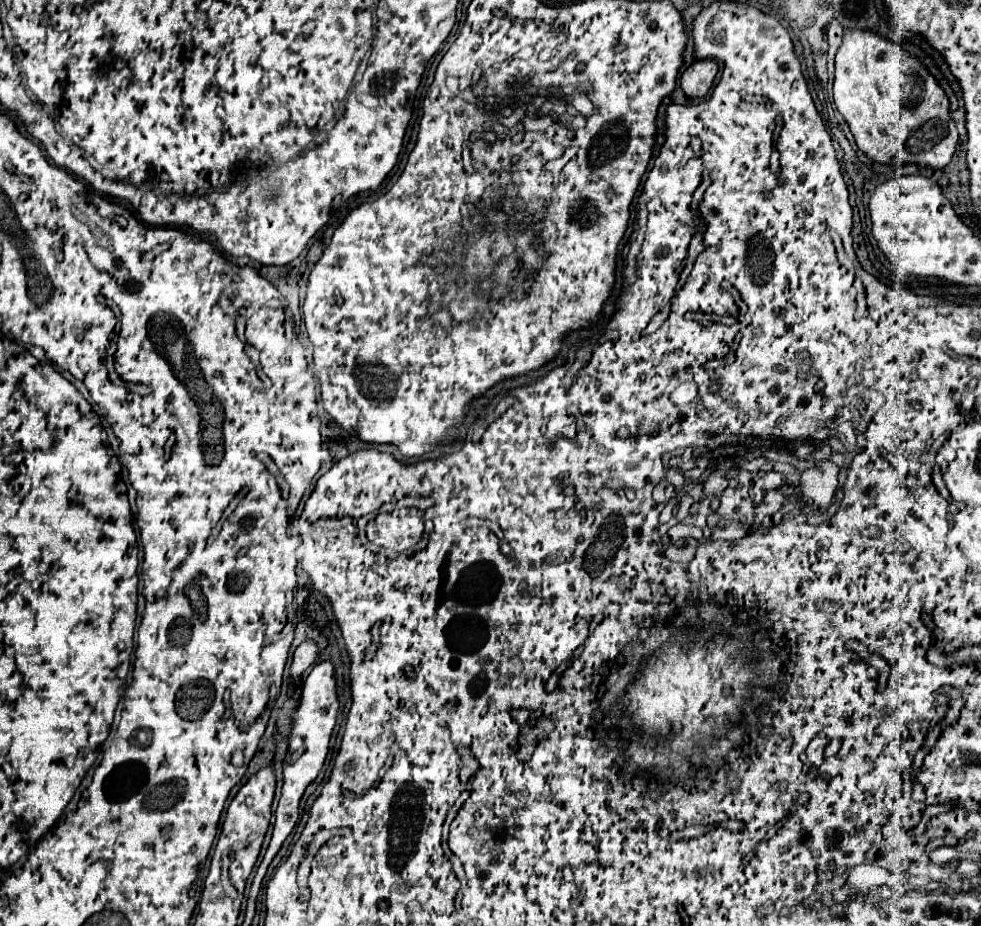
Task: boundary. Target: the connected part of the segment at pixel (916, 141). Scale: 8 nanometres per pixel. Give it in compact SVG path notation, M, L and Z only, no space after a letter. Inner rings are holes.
M854 28L844 32L842 44L836 52L834 102L848 122L858 148L876 162L894 166L914 162L928 164L932 168L944 168L952 160L958 144L958 130L956 122L950 118L950 100L946 92L940 88L938 80L930 76L930 70L920 58L908 54L896 42L880 36L874 30Z

